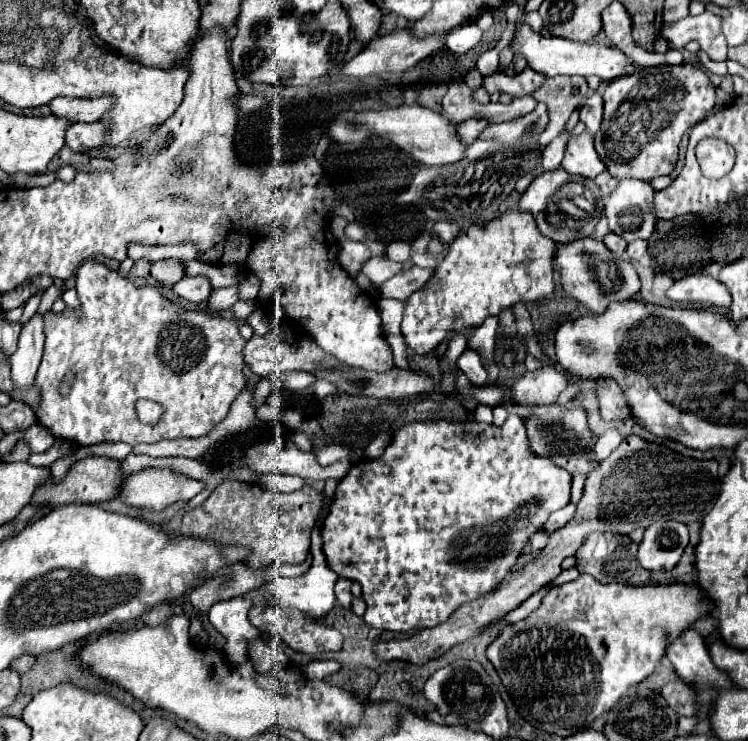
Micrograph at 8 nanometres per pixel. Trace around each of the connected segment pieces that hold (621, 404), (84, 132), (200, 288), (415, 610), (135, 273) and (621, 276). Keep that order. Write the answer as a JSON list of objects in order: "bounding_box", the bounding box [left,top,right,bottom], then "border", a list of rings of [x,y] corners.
[{"bounding_box":[597,380,631,420],"border":[[[597,380],[601,394],[601,416],[603,420],[625,420],[631,416],[629,404],[621,388],[611,380]]]},{"bounding_box":[65,122,109,152],"border":[[[103,122],[71,124],[65,142],[73,152],[89,152],[91,148],[107,146],[107,138],[109,138],[109,130]]]},{"bounding_box":[173,276,211,302],"border":[[[185,276],[183,280],[179,280],[175,286],[173,286],[173,292],[189,302],[203,302],[209,298],[211,294],[211,284],[209,284],[209,278],[205,276]]]},{"bounding_box":[321,414,571,632],"border":[[[509,414],[509,418],[505,420],[503,426],[483,424],[483,422],[475,422],[475,420],[455,422],[455,420],[447,420],[447,418],[409,422],[393,434],[393,440],[385,448],[383,456],[353,466],[351,472],[339,480],[333,502],[329,506],[329,514],[325,516],[325,522],[321,526],[323,554],[327,558],[329,568],[335,574],[361,584],[363,600],[367,602],[367,612],[365,612],[363,620],[369,626],[393,630],[393,632],[417,632],[423,628],[433,628],[439,622],[445,622],[459,606],[463,606],[475,598],[487,596],[491,590],[495,590],[495,586],[503,582],[505,574],[513,568],[517,558],[523,554],[523,548],[529,544],[529,540],[543,528],[549,514],[565,508],[569,502],[571,502],[571,476],[563,468],[549,462],[547,458],[537,458],[537,456],[533,456],[533,452],[529,452],[525,426],[519,416]]]},{"bounding_box":[129,260,151,278],"border":[[[135,260],[135,264],[131,264],[131,272],[129,272],[129,276],[133,276],[133,278],[147,278],[149,276],[149,268],[151,268],[151,262],[149,260]]]},{"bounding_box":[557,238,639,314],"border":[[[583,238],[557,248],[557,268],[567,296],[585,304],[593,314],[603,314],[611,302],[629,300],[639,292],[639,276],[629,260],[617,260],[603,242]]]}]

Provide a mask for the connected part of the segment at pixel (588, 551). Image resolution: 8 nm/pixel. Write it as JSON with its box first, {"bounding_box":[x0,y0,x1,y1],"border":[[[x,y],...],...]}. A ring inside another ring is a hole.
{"bounding_box":[577,532,639,584],"border":[[[593,532],[585,540],[581,552],[577,552],[577,568],[583,574],[593,576],[601,584],[629,582],[635,574],[639,544],[629,536],[611,532]]]}

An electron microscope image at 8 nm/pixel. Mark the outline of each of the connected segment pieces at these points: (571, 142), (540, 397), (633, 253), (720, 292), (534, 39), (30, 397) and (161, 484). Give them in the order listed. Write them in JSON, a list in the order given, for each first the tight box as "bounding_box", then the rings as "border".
[{"bounding_box":[563,132,605,178],"border":[[[583,132],[579,136],[569,136],[563,168],[569,174],[579,174],[585,178],[597,178],[601,172],[605,172],[605,164],[595,152],[595,140],[591,132]]]},{"bounding_box":[509,366,567,404],"border":[[[543,366],[525,376],[509,390],[509,400],[513,404],[553,404],[559,394],[567,388],[565,372],[559,372],[555,366]]]},{"bounding_box":[627,240,647,260],"border":[[[633,240],[633,242],[629,242],[629,246],[627,246],[627,254],[629,254],[629,258],[633,258],[633,260],[639,260],[639,258],[645,254],[645,250],[647,250],[647,242],[645,242],[645,240]]]},{"bounding_box":[667,274,731,308],"border":[[[695,274],[677,280],[667,290],[667,298],[681,304],[713,304],[717,308],[731,306],[731,296],[727,288],[719,280],[707,274]]]},{"bounding_box":[509,22,633,80],"border":[[[525,22],[517,24],[515,36],[509,42],[509,50],[515,56],[523,56],[531,70],[547,74],[547,76],[557,76],[557,74],[591,76],[591,74],[597,74],[603,80],[611,80],[611,78],[617,78],[623,74],[633,74],[633,64],[629,62],[629,58],[621,50],[617,50],[605,42],[577,44],[571,40],[561,40],[561,38],[547,38],[547,36],[533,32],[531,26]]]},{"bounding_box":[11,314,45,408],"border":[[[35,314],[29,322],[21,326],[19,348],[11,356],[11,378],[17,388],[17,398],[33,408],[37,406],[37,396],[39,396],[39,392],[33,388],[33,376],[41,362],[43,344],[45,344],[43,316]]]},{"bounding_box":[121,472,207,510],"border":[[[173,472],[129,474],[123,482],[121,500],[135,508],[161,510],[173,502],[189,502],[207,488],[205,482]]]}]

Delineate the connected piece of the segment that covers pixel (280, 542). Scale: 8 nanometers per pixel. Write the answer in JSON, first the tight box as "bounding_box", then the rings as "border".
{"bounding_box":[181,482,321,568],"border":[[[223,482],[215,492],[197,508],[185,512],[181,520],[181,532],[191,536],[221,536],[229,544],[243,544],[251,548],[247,564],[251,568],[265,568],[277,562],[299,564],[309,554],[311,530],[321,504],[321,494],[311,486],[303,486],[297,492],[281,494],[255,484]]]}

